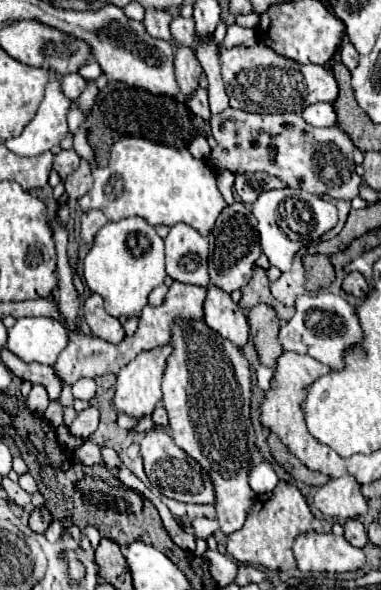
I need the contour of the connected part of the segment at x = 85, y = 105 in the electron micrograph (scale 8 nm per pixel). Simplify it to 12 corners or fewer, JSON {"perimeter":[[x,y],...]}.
{"perimeter":[[88,81],[78,97],[84,113],[90,111],[97,96],[96,81]]}

